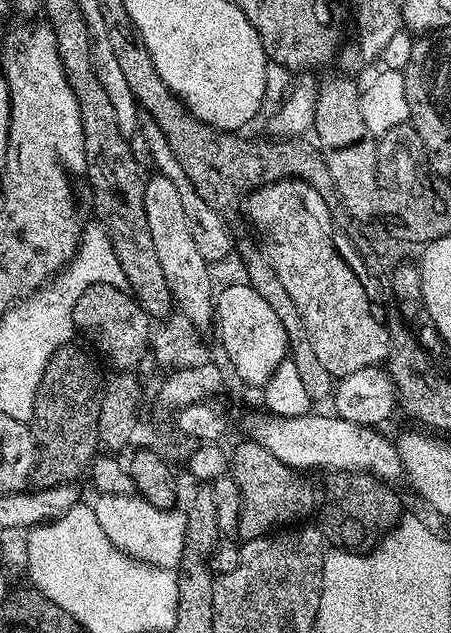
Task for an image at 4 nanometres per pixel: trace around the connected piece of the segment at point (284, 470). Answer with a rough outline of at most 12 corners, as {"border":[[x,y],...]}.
{"border":[[254,442],[231,456],[234,487],[247,492],[243,532],[306,512],[302,471]]}

